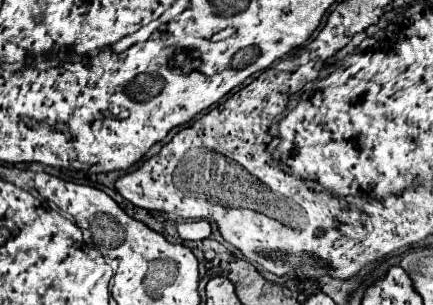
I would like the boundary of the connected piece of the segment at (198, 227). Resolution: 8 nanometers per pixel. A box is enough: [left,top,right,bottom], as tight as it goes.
[178,219,210,241]

